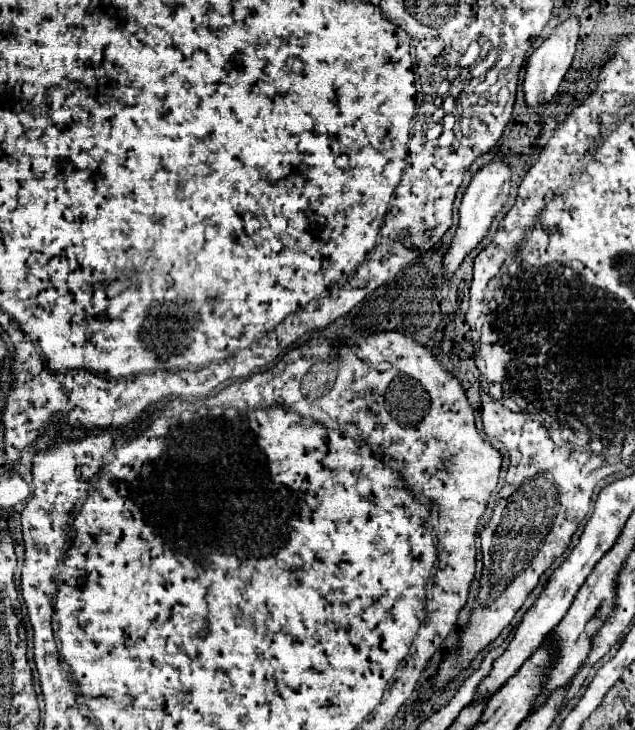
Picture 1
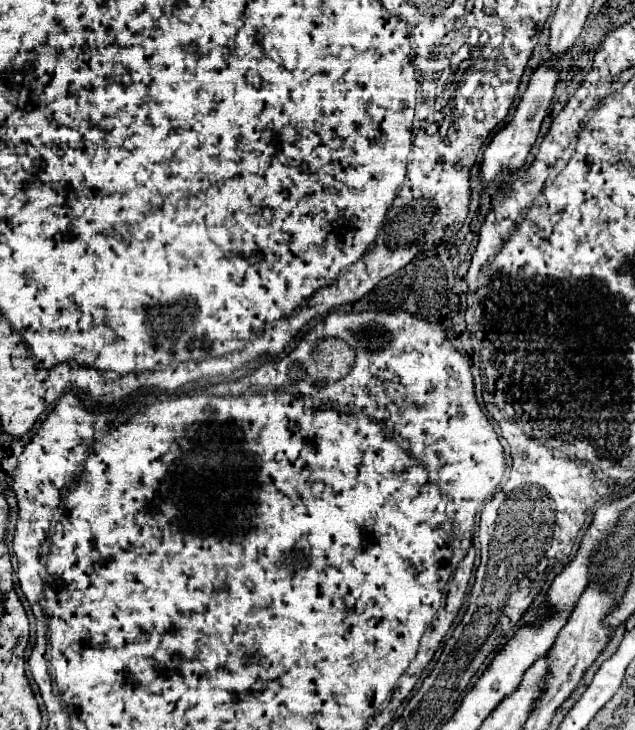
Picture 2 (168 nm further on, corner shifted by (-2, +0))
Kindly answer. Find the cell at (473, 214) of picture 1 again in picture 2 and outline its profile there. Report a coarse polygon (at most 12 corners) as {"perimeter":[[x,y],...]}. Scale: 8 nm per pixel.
{"perimeter":[[540,64],[514,118],[484,152],[484,184],[524,164],[558,84]]}

